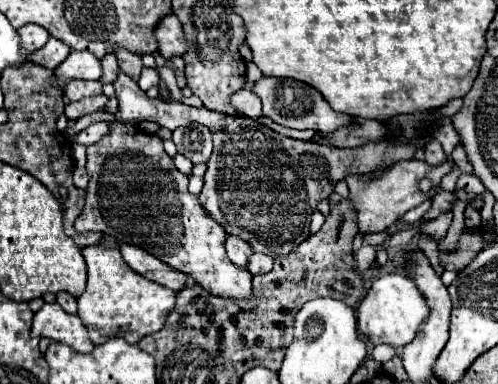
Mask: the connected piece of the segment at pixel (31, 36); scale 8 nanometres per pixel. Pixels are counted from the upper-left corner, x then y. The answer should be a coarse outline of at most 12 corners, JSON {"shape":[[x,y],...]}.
{"shape":[[32,23],[20,27],[20,39],[30,53],[42,49],[48,31]]}

